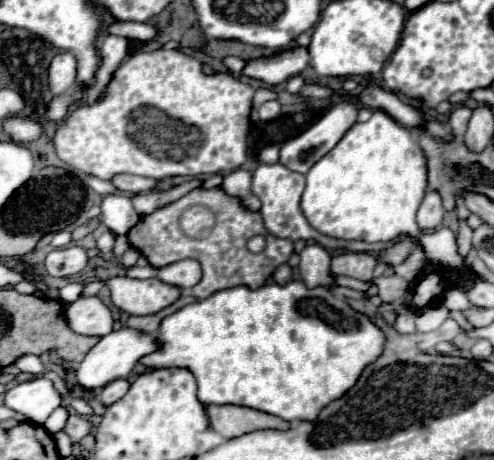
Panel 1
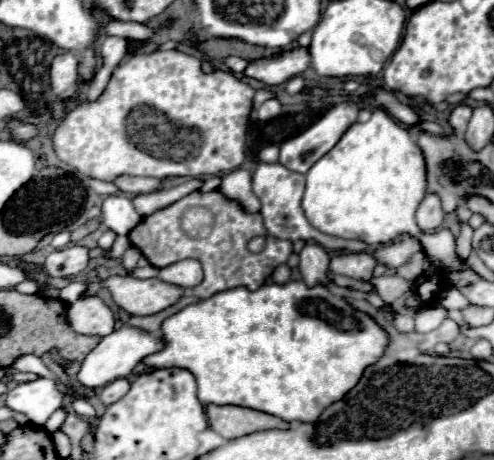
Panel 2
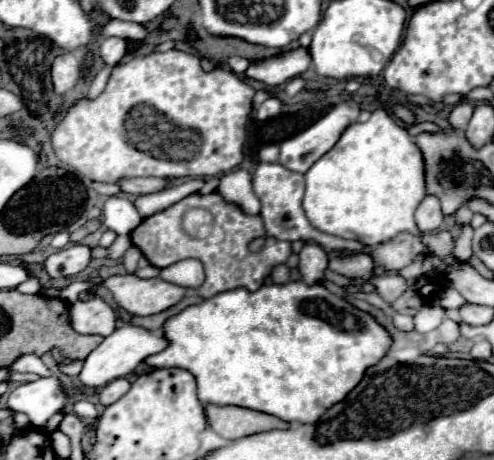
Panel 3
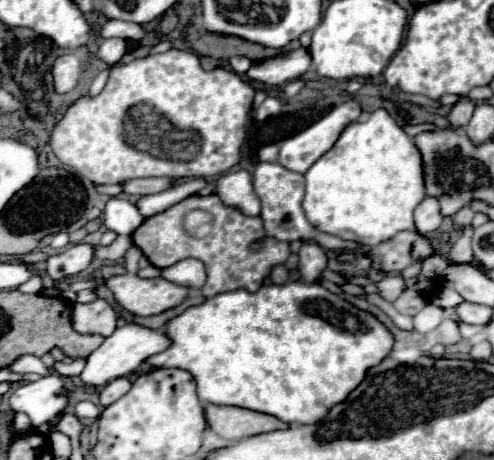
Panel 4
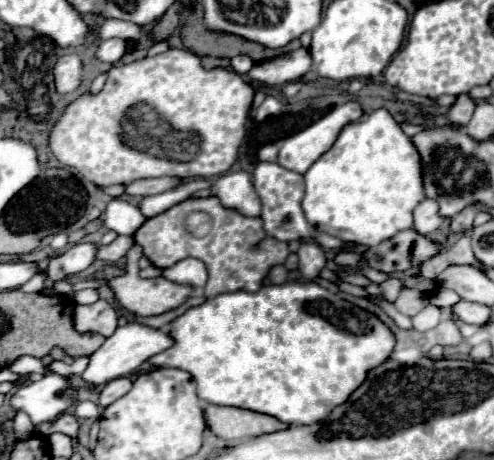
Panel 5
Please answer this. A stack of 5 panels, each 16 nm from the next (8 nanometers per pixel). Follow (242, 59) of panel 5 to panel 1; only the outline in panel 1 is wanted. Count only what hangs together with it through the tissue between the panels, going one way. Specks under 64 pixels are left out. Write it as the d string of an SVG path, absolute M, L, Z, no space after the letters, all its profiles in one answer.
M228 56L228 58L224 58L222 60L222 64L228 68L228 72L232 74L232 76L240 76L240 72L242 72L242 68L244 68L244 60L240 60L240 58L234 58L234 56Z

